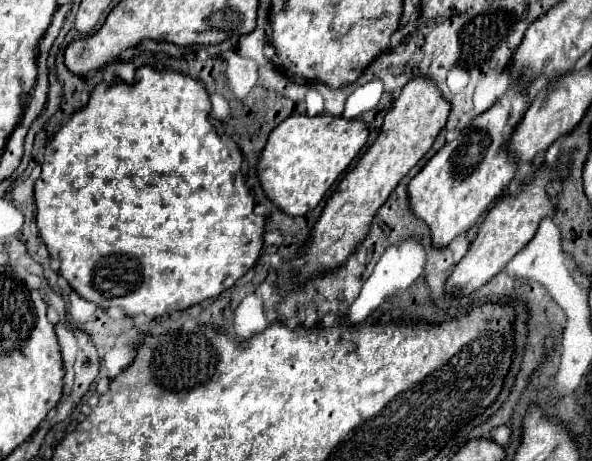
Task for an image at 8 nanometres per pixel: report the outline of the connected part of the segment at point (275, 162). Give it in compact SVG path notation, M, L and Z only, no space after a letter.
M296 114L280 122L268 136L268 142L260 154L258 160L258 180L268 196L268 200L278 206L288 216L304 216L306 212L314 210L324 194L330 190L330 186L336 182L336 178L350 166L350 162L358 156L360 148L366 144L368 138L368 126L360 120L346 120L346 118L334 118L334 116L304 116Z

